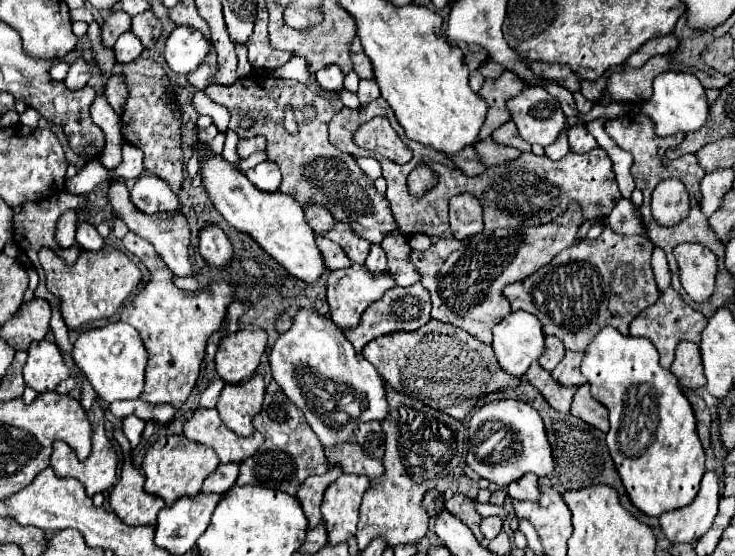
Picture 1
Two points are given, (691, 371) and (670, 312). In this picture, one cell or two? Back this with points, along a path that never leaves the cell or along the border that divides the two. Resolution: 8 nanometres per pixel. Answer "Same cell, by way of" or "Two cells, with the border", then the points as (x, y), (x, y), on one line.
Two cells, with the border (670, 370), (675, 359), (676, 347), (680, 341), (686, 340), (699, 344)

